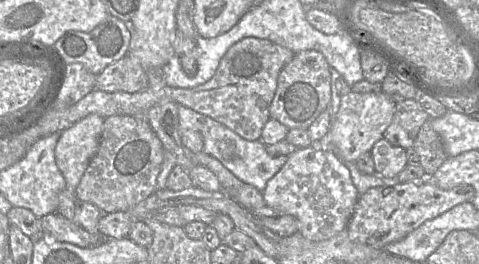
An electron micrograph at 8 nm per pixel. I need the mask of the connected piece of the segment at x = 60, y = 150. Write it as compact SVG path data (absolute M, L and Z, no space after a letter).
M90 114L62 131L55 148L55 160L68 189L76 190L95 155L103 123L102 116Z

